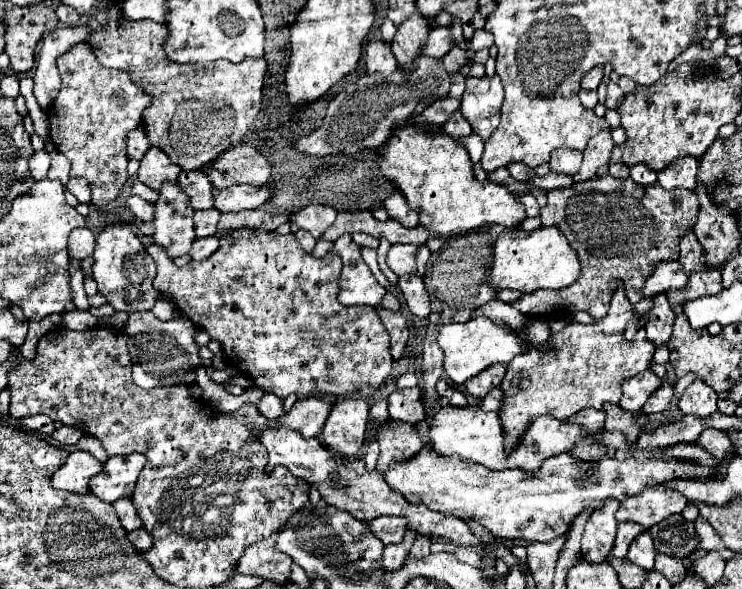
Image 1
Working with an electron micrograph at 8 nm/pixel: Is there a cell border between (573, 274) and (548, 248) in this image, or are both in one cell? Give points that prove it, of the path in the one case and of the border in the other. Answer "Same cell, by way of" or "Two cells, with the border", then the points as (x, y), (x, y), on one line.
Same cell, by way of (560, 261)

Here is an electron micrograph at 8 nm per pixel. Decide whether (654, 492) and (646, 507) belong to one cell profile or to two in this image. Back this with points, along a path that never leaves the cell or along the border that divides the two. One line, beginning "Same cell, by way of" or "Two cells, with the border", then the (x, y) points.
Same cell, by way of (645, 499)

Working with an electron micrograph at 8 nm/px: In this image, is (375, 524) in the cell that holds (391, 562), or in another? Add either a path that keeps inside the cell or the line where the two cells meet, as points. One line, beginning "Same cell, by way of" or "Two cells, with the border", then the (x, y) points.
Two cells, with the border (384, 546), (398, 544), (399, 542), (401, 542), (408, 528)

